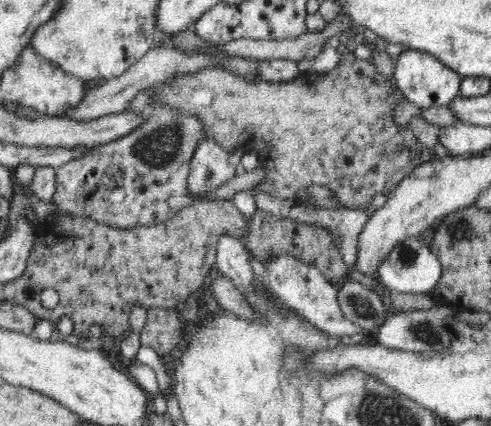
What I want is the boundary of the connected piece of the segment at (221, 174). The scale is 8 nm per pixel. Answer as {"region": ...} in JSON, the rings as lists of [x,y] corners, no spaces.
{"region":[[[213,138],[202,140],[194,150],[187,176],[188,192],[194,203],[205,200],[208,192],[218,190],[235,175],[237,169],[230,164],[228,156],[229,152]]]}

